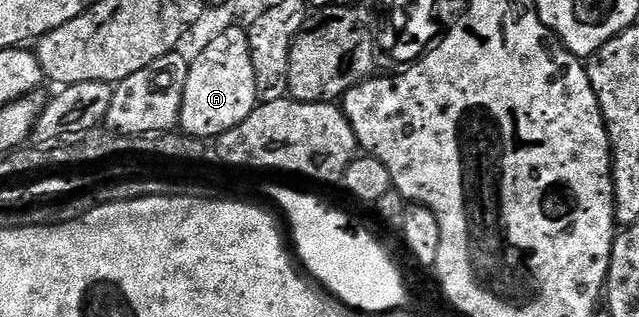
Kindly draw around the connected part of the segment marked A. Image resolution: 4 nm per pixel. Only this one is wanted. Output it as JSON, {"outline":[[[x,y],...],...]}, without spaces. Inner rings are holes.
{"outline":[[[234,27],[214,38],[188,65],[186,90],[182,94],[179,131],[186,136],[215,138],[234,130],[257,106],[250,42],[243,27]]]}

